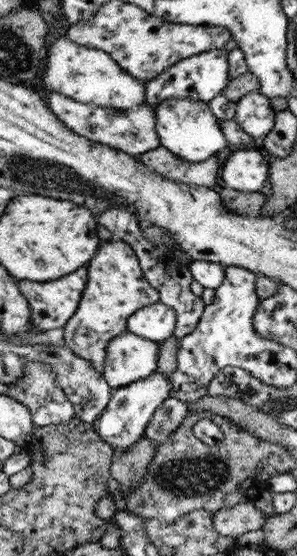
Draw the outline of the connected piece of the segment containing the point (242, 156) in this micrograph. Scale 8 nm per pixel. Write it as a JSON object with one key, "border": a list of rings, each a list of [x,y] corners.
{"border":[[[234,148],[224,161],[223,181],[226,187],[243,192],[259,192],[267,188],[269,162],[260,149]]]}

